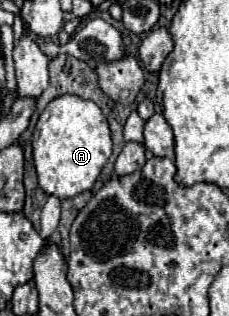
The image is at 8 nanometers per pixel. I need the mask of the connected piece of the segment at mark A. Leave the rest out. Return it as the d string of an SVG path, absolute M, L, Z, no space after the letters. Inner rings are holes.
M61 95L53 99L39 115L33 131L33 163L37 169L39 187L47 195L55 195L63 201L91 189L109 157L109 125L93 101L85 101L75 95Z

